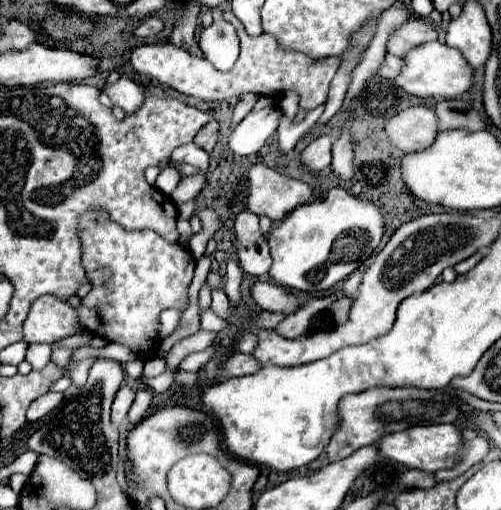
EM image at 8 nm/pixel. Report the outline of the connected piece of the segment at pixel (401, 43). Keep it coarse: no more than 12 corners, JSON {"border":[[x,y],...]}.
{"border":[[413,18],[391,34],[389,54],[405,56],[413,46],[437,40],[437,30]]}

